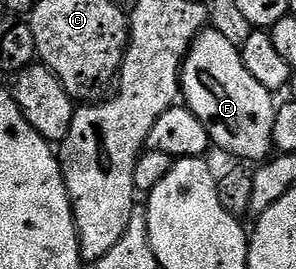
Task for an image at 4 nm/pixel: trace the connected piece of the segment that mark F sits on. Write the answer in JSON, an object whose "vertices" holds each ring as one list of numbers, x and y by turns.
{"vertices":[[207,28,198,35,197,42,194,43,191,51,186,56,186,63,182,65,182,89,181,93,184,95,185,105,191,110,191,112,197,116,202,124,205,126,205,130,209,134,211,143,217,148,217,146,228,152,232,156,238,157,238,160,249,162,254,161,254,164,265,161,273,153,274,143,274,130,275,130,275,116,277,114,277,103,274,102,273,93,264,88,264,84,258,83,252,76,252,72,248,72,248,68,244,68,244,60,242,59,241,49,237,45,230,46,230,42,221,34,218,30,213,28]]}

